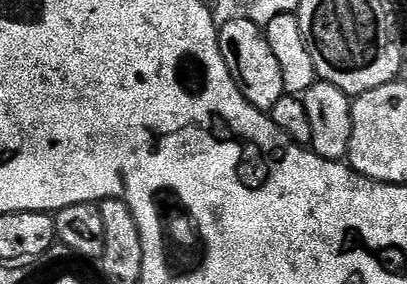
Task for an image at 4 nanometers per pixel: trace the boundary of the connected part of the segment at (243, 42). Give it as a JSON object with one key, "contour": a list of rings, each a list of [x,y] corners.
{"contour":[[[248,18],[229,20],[226,24],[220,25],[217,41],[231,78],[235,78],[243,98],[247,98],[251,106],[255,106],[261,112],[268,112],[271,106],[275,106],[275,102],[279,102],[281,96],[286,95],[283,73],[279,71],[279,61],[275,59],[262,25]]]}

